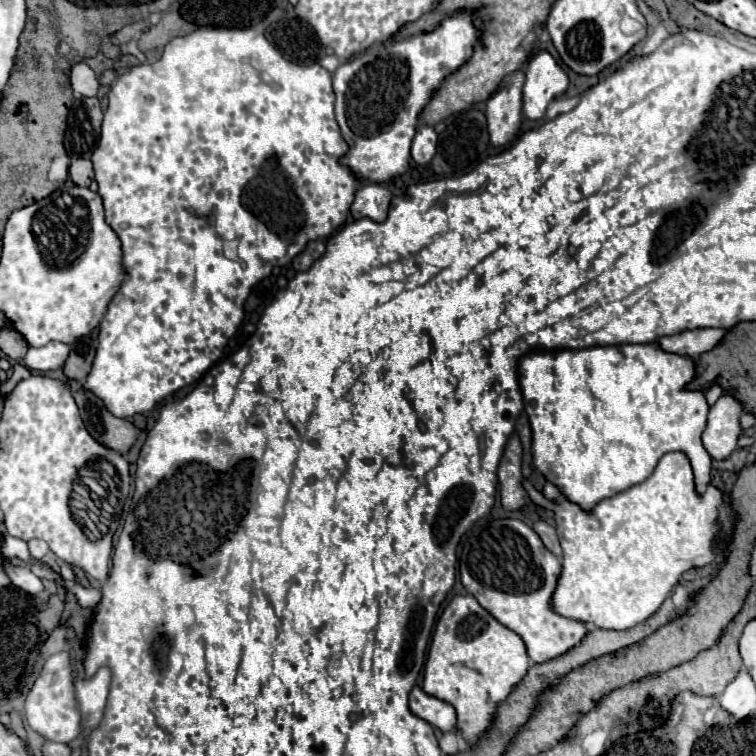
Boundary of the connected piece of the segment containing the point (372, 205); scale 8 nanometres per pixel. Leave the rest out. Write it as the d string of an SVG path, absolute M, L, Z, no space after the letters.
M363 184L355 192L355 200L351 204L353 218L369 218L373 222L385 222L387 210L391 202L391 192L381 184Z

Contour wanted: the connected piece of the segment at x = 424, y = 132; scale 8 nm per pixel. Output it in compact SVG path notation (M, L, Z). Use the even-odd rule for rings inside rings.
M419 126L411 144L411 158L417 164L427 164L435 156L435 148L437 148L435 130L431 126Z

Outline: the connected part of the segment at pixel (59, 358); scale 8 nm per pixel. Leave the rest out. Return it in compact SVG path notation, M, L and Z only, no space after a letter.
M49 342L47 346L41 346L41 348L29 348L23 362L29 370L49 372L49 370L63 368L67 356L69 356L69 346L67 344Z

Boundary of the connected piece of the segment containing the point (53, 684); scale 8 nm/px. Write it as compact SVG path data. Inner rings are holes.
M59 652L59 654L51 656L51 658L47 658L41 676L37 678L33 690L27 696L27 704L25 704L27 722L45 740L69 744L79 734L81 716L79 716L79 710L75 708L75 688L73 688L73 680L75 678L73 678L73 668L71 668L69 652Z

